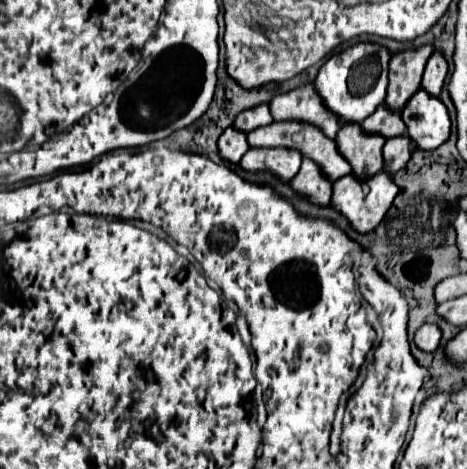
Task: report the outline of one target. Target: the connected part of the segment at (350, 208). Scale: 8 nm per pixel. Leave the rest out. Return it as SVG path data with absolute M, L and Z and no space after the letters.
M379 171L373 177L367 177L365 183L361 179L357 179L353 173L349 173L333 183L331 205L337 207L359 233L367 233L367 231L373 231L381 223L381 219L385 217L387 209L391 207L397 191L399 189L393 183L393 175L387 171Z

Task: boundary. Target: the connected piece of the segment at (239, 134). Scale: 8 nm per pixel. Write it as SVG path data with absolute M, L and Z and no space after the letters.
M233 125L227 127L223 131L223 135L219 137L219 151L221 151L221 157L231 161L231 163L239 163L241 155L249 149L249 143L247 143L247 135L241 131L241 129L235 129Z

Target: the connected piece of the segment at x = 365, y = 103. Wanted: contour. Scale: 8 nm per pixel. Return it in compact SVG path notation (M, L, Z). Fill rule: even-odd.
M355 43L347 47L345 51L331 55L323 67L319 69L319 75L315 79L315 87L319 95L323 97L325 105L339 115L341 123L361 123L365 117L369 117L377 105L385 101L387 91L387 63L391 59L391 53L381 43Z

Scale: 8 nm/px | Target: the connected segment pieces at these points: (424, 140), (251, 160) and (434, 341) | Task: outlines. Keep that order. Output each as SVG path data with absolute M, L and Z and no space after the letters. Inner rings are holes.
M419 89L403 107L403 119L407 123L407 135L417 147L431 151L443 145L451 133L449 111L439 97Z
M251 147L241 159L241 167L247 171L271 171L289 181L297 175L301 157L297 149L289 147Z
M425 323L415 333L415 343L423 351L429 351L429 353L435 351L439 347L439 341L441 341L441 329L435 323Z

